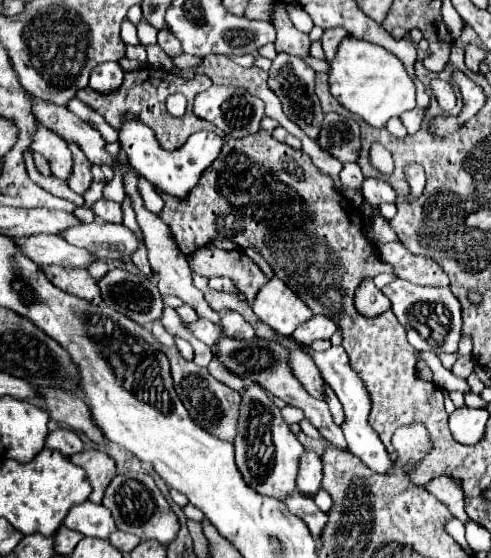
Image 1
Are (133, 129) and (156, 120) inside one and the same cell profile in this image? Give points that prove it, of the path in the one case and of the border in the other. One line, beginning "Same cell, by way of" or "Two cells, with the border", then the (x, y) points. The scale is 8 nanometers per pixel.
Two cells, with the border (119, 130), (124, 126), (125, 116), (137, 116), (140, 121), (143, 121), (152, 129), (158, 143), (167, 150), (179, 149), (192, 134), (201, 130)

